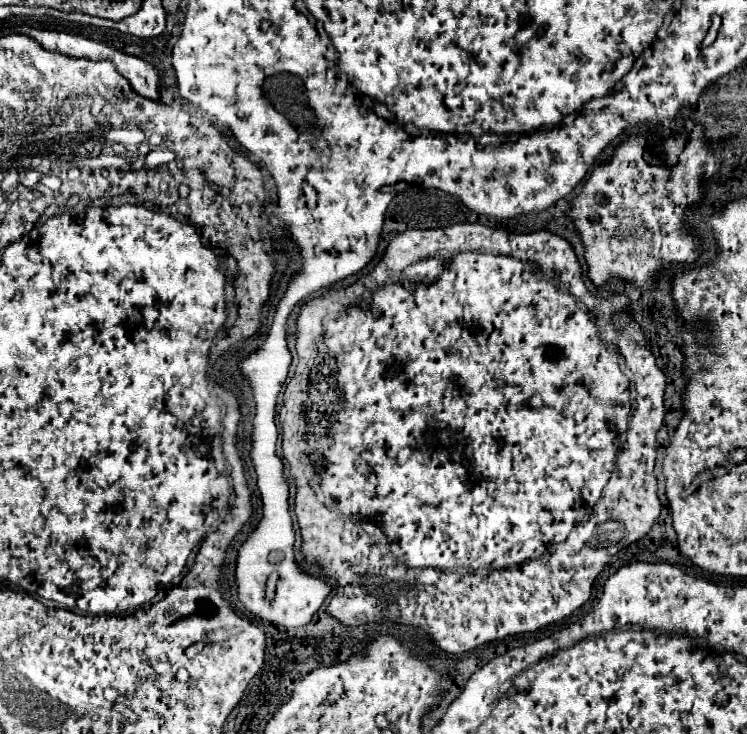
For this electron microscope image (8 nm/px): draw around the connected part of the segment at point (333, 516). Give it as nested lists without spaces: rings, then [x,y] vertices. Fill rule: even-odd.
[[[466,222],[438,229],[407,230],[404,234],[398,234],[390,240],[378,266],[370,274],[364,276],[364,284],[354,282],[348,288],[328,290],[324,296],[312,298],[300,308],[300,314],[296,318],[296,354],[298,354],[296,374],[286,384],[284,398],[282,398],[284,402],[278,412],[278,420],[282,426],[282,454],[284,454],[284,462],[288,464],[294,486],[296,486],[294,512],[296,512],[300,532],[302,532],[300,550],[308,564],[316,564],[324,576],[334,580],[336,590],[326,612],[334,616],[336,620],[340,620],[344,626],[360,626],[364,624],[364,618],[372,622],[386,620],[386,622],[396,622],[404,626],[416,626],[432,640],[434,646],[450,654],[468,652],[486,642],[500,640],[510,634],[534,632],[546,624],[552,624],[552,622],[562,620],[564,616],[570,616],[576,608],[588,602],[592,584],[596,576],[600,574],[600,570],[604,568],[604,564],[610,560],[610,554],[616,554],[620,548],[632,542],[638,542],[642,536],[646,536],[652,524],[660,516],[662,504],[656,494],[654,460],[656,460],[656,446],[658,446],[656,432],[664,420],[662,398],[664,398],[666,378],[656,366],[656,358],[650,352],[648,340],[644,338],[640,326],[632,320],[630,300],[622,294],[612,294],[608,298],[592,296],[590,290],[584,286],[582,266],[576,258],[574,248],[564,238],[554,236],[548,230],[538,230],[530,234],[506,234],[498,230],[492,234],[490,228],[484,228],[480,223]],[[438,250],[454,250],[458,254],[436,256]],[[478,252],[492,252],[492,254],[506,254],[506,256],[488,256],[488,254],[478,254]],[[522,260],[534,260],[548,272],[556,270],[560,274],[560,282],[570,292],[564,290],[552,276],[546,276],[544,272],[540,272],[536,264],[524,264]],[[574,298],[582,302],[590,310],[590,314],[596,316],[596,324],[586,312],[586,308],[578,308]],[[616,314],[628,316],[628,324],[622,330],[616,330],[614,326],[612,316]],[[598,332],[602,332],[602,338],[610,342],[612,346],[616,346],[618,350],[608,346],[598,336]],[[624,432],[628,432],[626,434],[628,440],[622,446]],[[616,464],[618,464],[616,478],[610,480],[610,474],[614,472]],[[422,568],[440,568],[442,572],[436,574],[432,570],[422,570]],[[456,570],[462,570],[462,572],[486,570],[488,574],[458,574]]]

